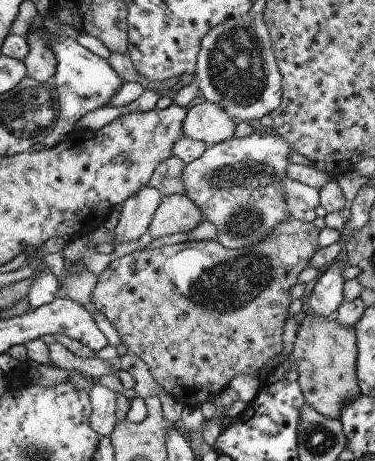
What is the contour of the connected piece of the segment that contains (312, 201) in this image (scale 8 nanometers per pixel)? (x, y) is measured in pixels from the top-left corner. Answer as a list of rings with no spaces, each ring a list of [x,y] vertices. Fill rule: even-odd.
[[[288,176],[281,182],[287,208],[293,216],[302,216],[308,209],[316,209],[321,205],[319,189]]]

